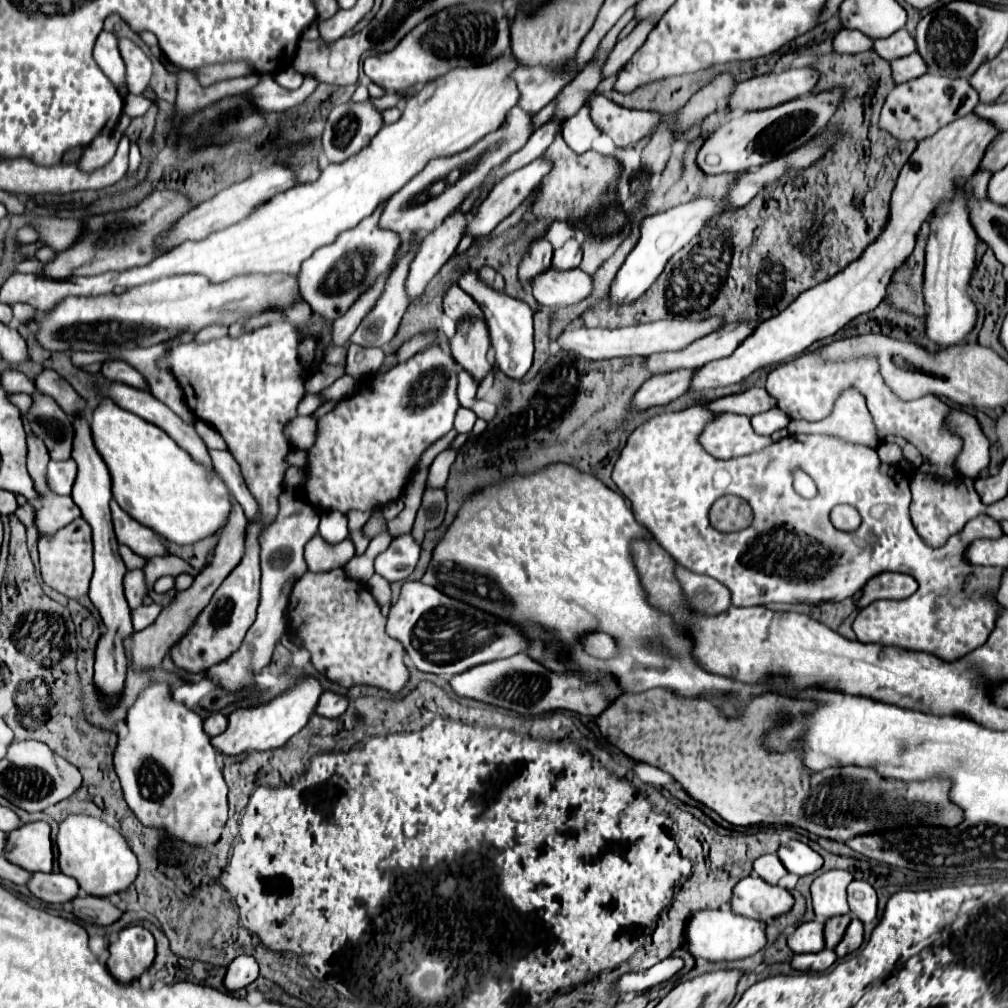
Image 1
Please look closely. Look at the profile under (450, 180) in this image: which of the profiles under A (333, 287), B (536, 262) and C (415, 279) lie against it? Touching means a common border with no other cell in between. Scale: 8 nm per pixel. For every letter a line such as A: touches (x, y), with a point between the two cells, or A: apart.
A: touches (385, 228)
B: apart
C: touches (441, 223)

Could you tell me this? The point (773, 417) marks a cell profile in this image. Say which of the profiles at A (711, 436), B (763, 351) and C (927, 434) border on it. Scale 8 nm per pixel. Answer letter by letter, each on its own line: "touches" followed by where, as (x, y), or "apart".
A: touches (756, 430)
B: apart
C: touches (782, 412)

